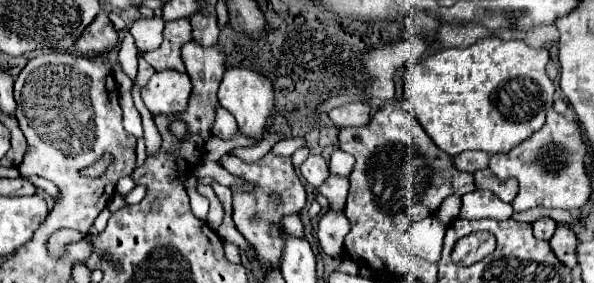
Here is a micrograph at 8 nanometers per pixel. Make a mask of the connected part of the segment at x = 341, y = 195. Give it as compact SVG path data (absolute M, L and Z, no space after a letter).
M330 175L324 185L318 187L318 193L326 195L332 203L330 209L334 211L342 211L344 203L346 203L346 195L348 195L348 187L350 187L350 181L348 177L340 177L340 175Z

